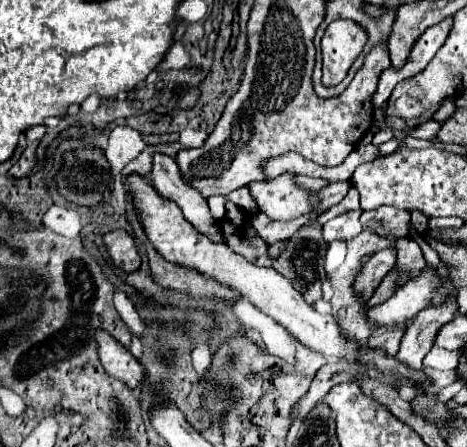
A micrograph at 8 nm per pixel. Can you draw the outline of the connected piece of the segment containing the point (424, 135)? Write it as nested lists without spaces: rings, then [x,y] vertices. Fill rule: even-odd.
[[[428,121],[428,123],[424,123],[424,125],[420,125],[418,129],[414,129],[412,131],[412,137],[416,137],[416,139],[436,139],[436,131],[440,131],[440,123],[436,123],[436,121]]]

